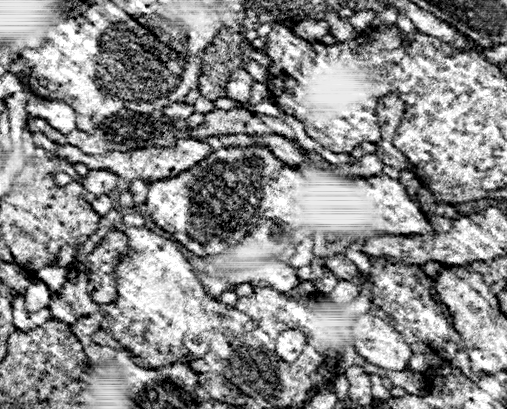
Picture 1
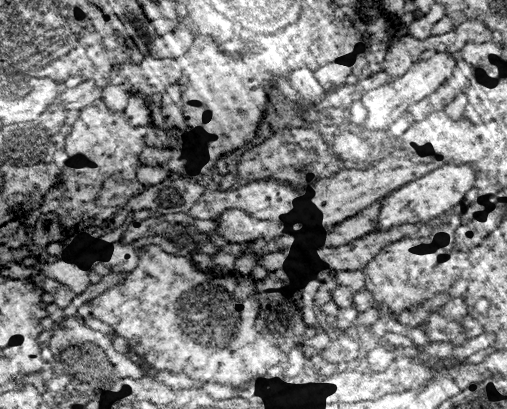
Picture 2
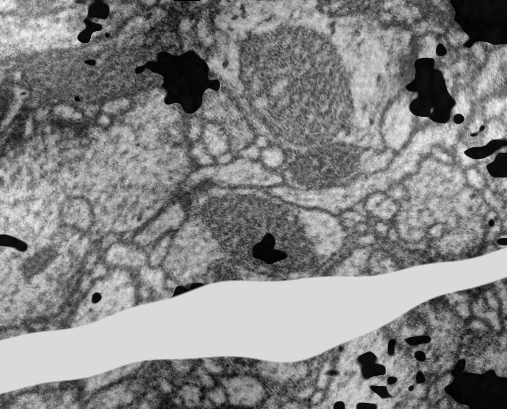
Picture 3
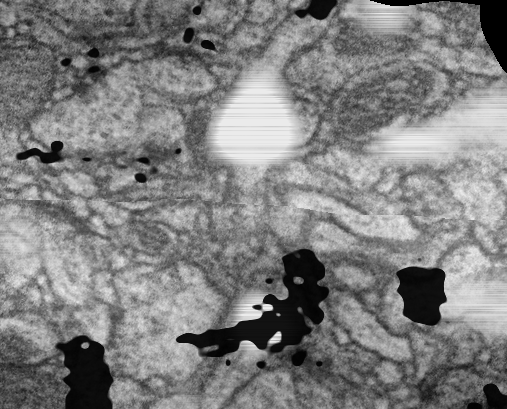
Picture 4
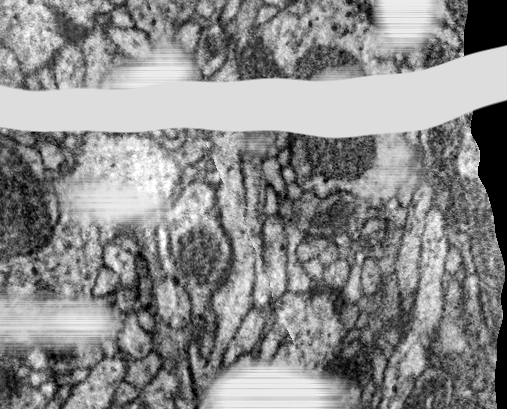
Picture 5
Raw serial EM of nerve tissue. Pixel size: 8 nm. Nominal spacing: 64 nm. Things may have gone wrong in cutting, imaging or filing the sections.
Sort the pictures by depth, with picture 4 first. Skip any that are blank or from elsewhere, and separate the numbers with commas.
4, 2, 5, 1, 3

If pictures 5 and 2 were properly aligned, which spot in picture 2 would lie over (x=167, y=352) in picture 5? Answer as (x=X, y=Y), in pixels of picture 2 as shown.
(x=389, y=137)

